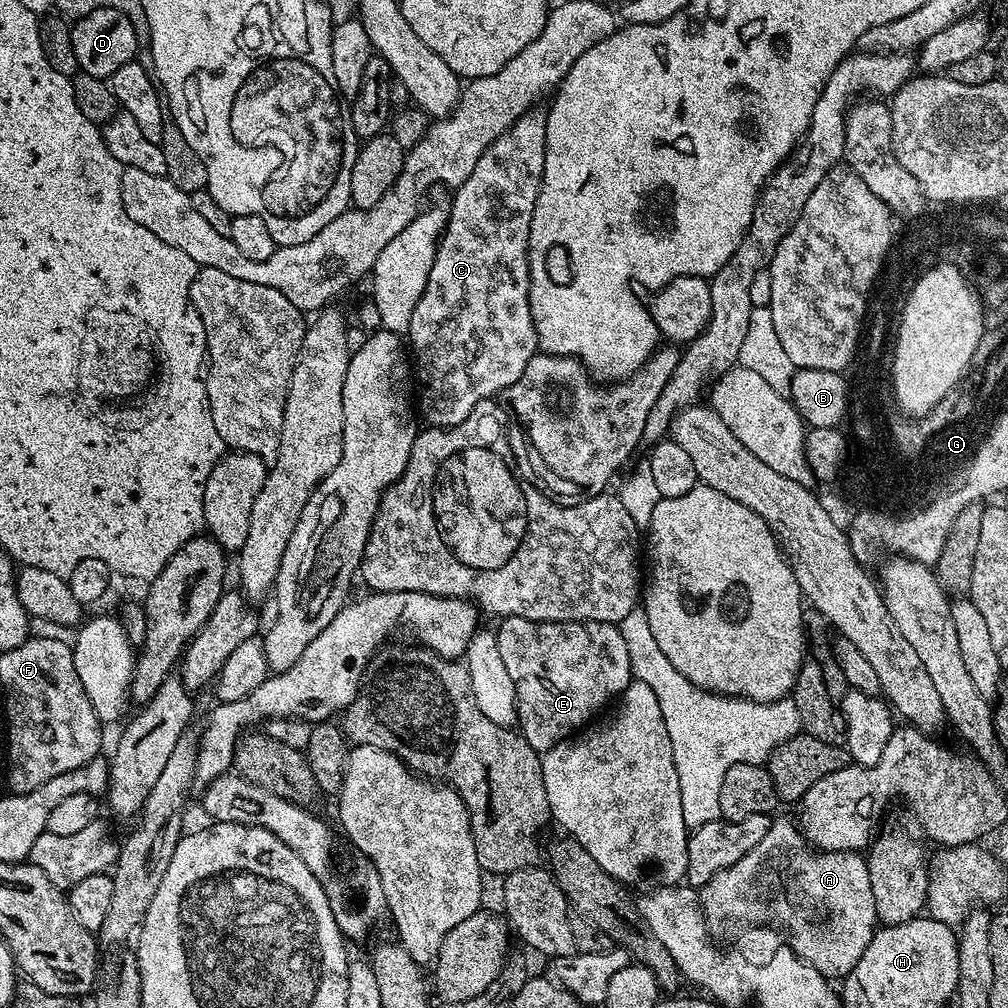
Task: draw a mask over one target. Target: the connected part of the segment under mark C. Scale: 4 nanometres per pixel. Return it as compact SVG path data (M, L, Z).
M540 106L515 120L478 158L478 166L470 170L470 178L455 189L456 197L450 200L448 224L440 235L426 290L414 306L406 333L418 385L418 412L422 420L424 415L425 425L452 428L462 422L478 402L499 397L506 386L514 386L522 378L526 362L537 355L536 319L530 314L528 243L530 218L546 166L547 121L548 113Z

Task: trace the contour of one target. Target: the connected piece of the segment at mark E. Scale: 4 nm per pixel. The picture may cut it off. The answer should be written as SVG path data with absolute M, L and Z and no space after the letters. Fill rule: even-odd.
M505 616L499 624L500 628L495 629L496 641L506 674L510 674L510 682L514 682L518 731L536 752L549 752L558 742L581 731L607 700L615 701L634 679L626 641L615 624L589 620L542 622L517 616Z

